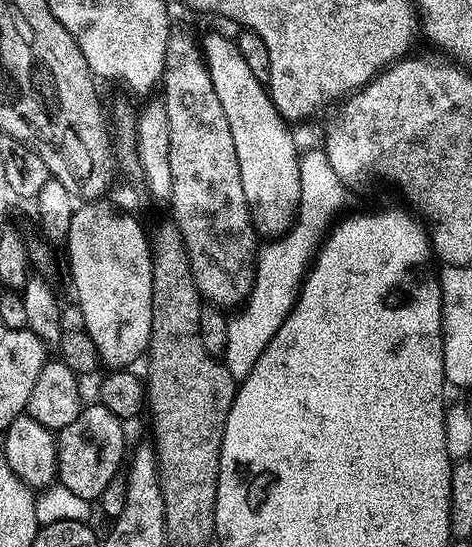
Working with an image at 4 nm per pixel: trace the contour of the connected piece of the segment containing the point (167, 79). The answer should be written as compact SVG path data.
M172 30L165 45L165 65L161 80L161 98L169 113L169 170L173 173L173 193L169 206L173 221L179 227L185 241L191 272L200 296L208 304L220 309L239 309L251 296L255 280L257 258L257 232L251 222L251 210L245 201L245 189L241 189L241 165L237 165L237 149L233 149L233 133L229 133L229 117L213 93L213 81L209 77L207 62L203 59L200 40L191 31Z

